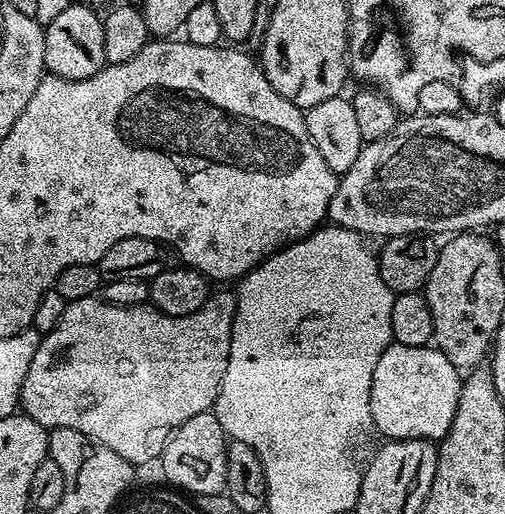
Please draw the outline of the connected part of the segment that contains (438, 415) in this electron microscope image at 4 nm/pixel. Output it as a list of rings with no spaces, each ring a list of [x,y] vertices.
[[[391,342],[384,353],[380,353],[380,361],[376,361],[376,373],[372,373],[372,389],[370,390],[370,423],[380,434],[392,439],[429,439],[441,441],[445,439],[452,425],[452,417],[456,417],[456,405],[460,401],[463,376],[459,368],[444,357],[437,346],[417,347],[416,345],[400,345]]]

